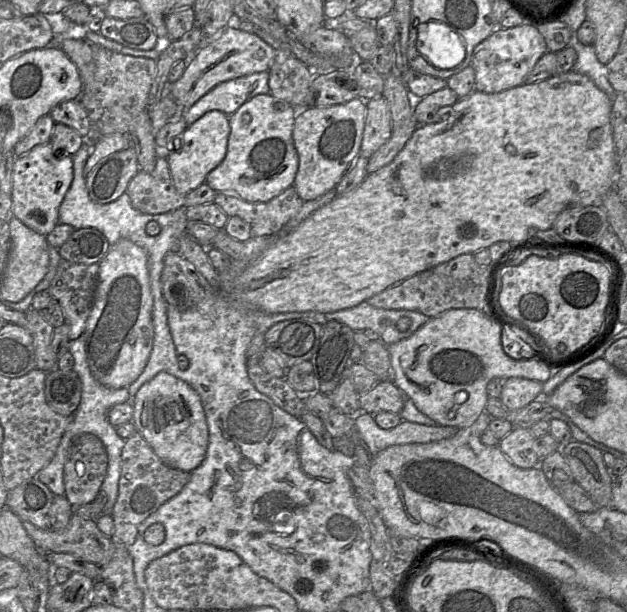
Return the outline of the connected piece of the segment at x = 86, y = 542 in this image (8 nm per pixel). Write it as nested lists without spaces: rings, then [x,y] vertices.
[[[73,512],[70,524],[62,530],[43,530],[29,521],[22,521],[23,527],[36,547],[44,553],[70,553],[98,566],[106,564],[113,555],[113,542],[96,525],[96,520],[83,518]]]

